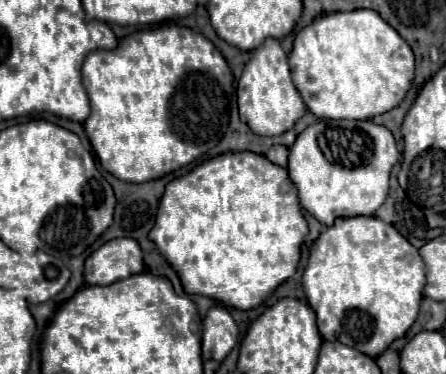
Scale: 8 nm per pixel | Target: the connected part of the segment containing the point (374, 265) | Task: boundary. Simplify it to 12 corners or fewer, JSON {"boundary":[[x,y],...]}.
{"boundary":[[337,218],[303,272],[323,340],[377,358],[419,314],[419,250]]}

